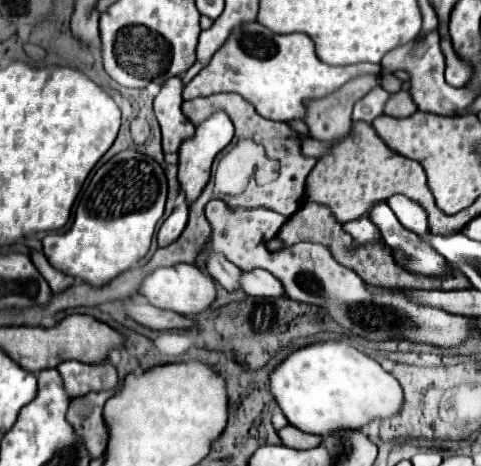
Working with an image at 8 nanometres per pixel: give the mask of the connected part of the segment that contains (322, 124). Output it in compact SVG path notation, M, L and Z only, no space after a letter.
M357 76L349 80L345 88L331 92L323 98L309 100L305 104L303 122L309 128L309 136L321 142L331 142L347 136L351 126L351 110L357 100L361 100L369 90L379 84L379 76Z

